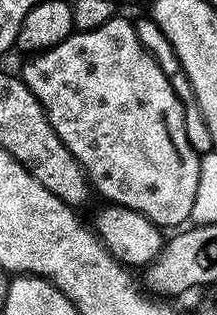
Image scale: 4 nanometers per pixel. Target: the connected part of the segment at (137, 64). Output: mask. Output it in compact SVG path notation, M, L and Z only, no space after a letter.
M122 16L110 18L108 22L101 24L101 28L73 32L65 40L61 40L61 44L43 51L42 54L28 57L26 61L23 71L21 71L23 83L27 85L29 92L33 92L33 96L47 113L49 124L53 128L53 132L57 132L61 144L65 144L65 148L69 148L69 152L73 152L73 156L87 173L87 181L91 183L94 193L107 198L103 200L108 203L124 206L133 212L141 212L141 216L145 216L160 228L182 227L193 212L193 200L197 196L197 184L199 183L199 159L201 156L193 148L193 144L189 144L189 136L185 136L183 105L179 103L179 97L173 92L173 84L169 84L165 72L161 72L161 64L157 64L157 60L153 60L153 56L149 56L149 52L141 44L141 40L137 40L134 21L130 17L128 19L122 18Z

